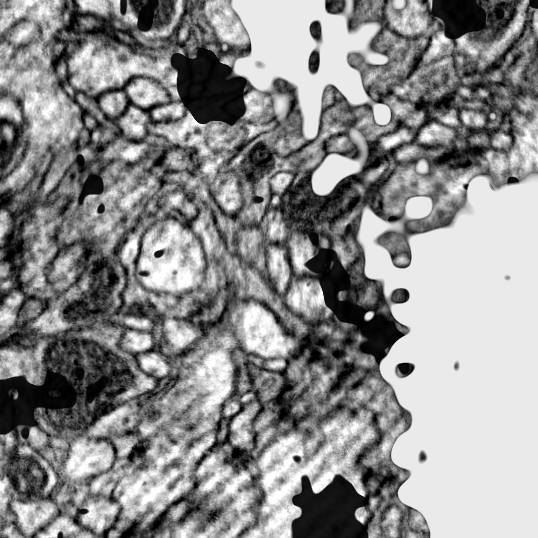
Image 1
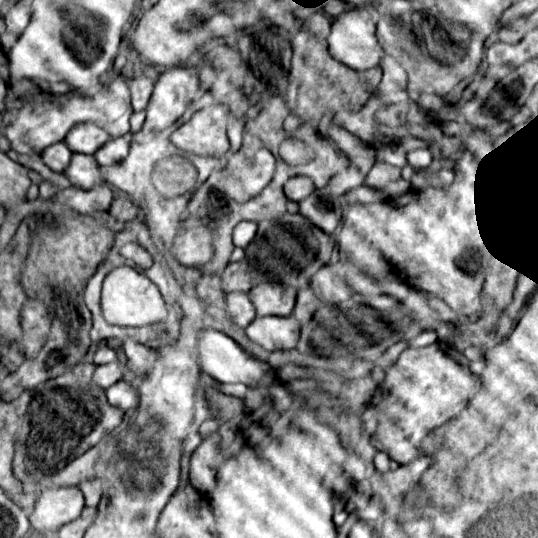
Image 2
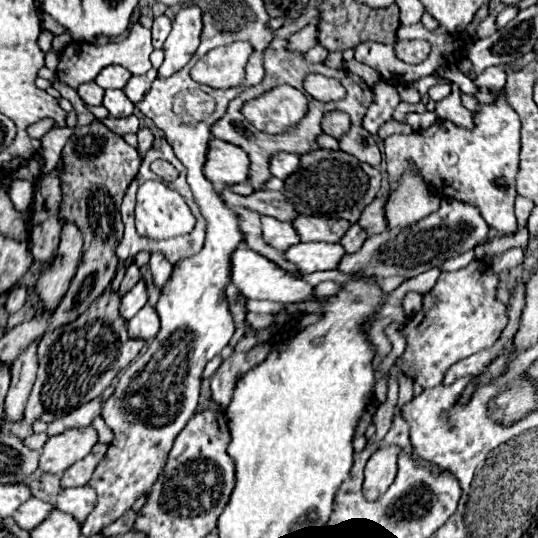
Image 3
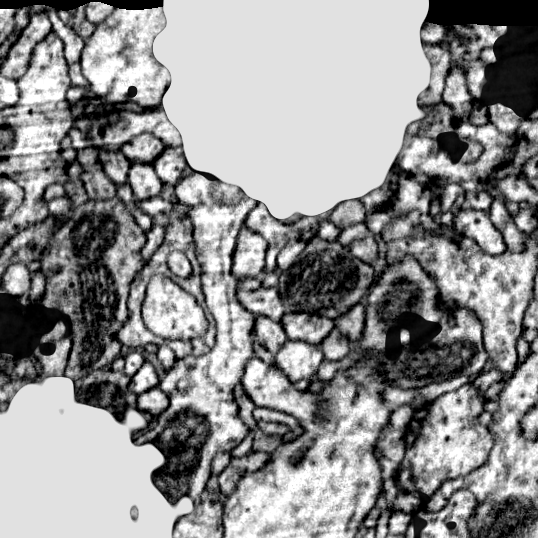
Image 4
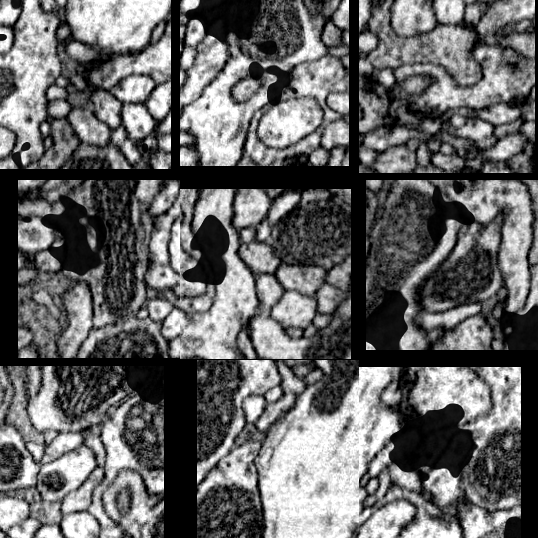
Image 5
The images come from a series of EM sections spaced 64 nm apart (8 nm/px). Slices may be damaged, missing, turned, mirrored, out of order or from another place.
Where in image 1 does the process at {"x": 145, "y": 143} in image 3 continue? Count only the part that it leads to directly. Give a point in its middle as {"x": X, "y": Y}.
{"x": 177, "y": 159}

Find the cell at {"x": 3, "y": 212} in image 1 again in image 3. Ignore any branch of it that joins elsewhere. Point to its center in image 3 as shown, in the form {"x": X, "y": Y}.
{"x": 22, "y": 192}

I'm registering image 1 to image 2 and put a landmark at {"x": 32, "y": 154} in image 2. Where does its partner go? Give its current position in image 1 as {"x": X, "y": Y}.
{"x": 89, "y": 95}

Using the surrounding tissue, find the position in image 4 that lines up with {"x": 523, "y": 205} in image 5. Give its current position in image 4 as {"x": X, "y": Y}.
{"x": 510, "y": 283}

